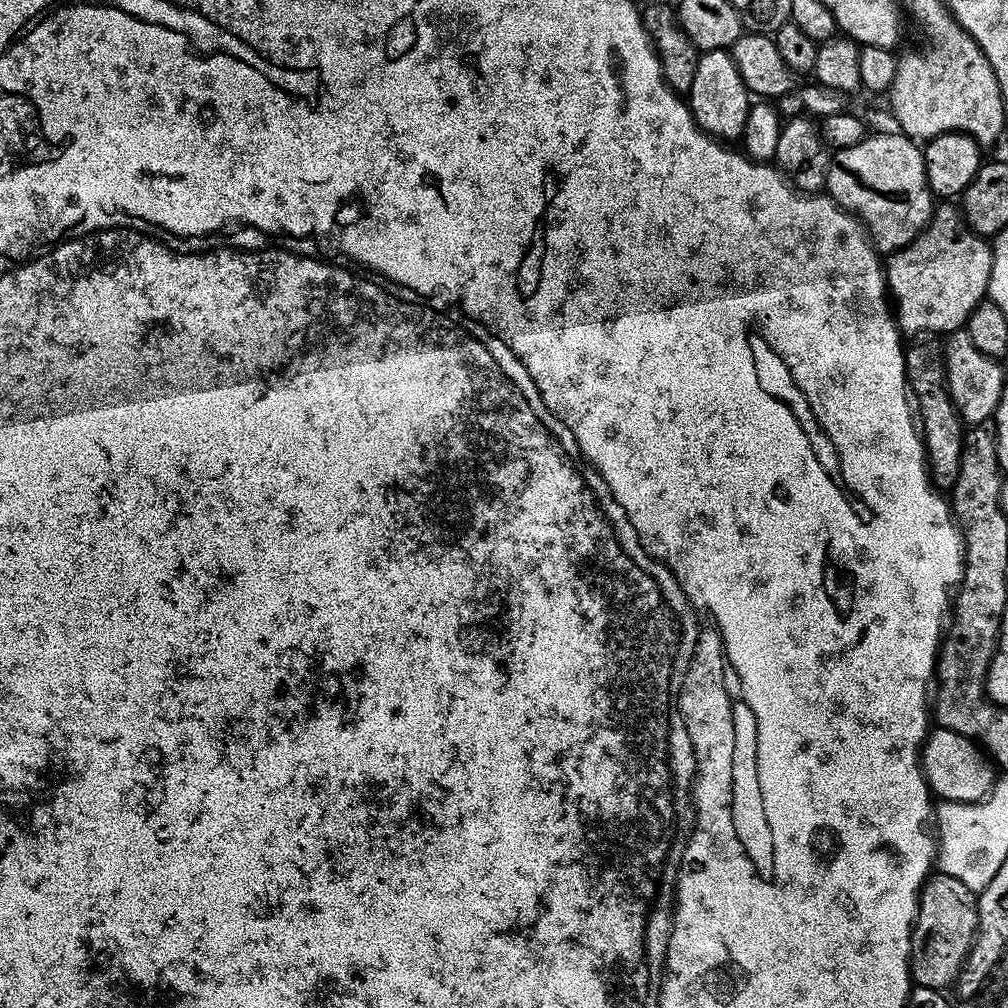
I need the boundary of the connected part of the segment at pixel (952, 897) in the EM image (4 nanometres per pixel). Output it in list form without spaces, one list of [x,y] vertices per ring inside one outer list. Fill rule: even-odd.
[[[942,871],[929,875],[920,890],[916,922],[912,926],[912,979],[919,987],[944,990],[955,985],[956,977],[976,936],[977,893]]]

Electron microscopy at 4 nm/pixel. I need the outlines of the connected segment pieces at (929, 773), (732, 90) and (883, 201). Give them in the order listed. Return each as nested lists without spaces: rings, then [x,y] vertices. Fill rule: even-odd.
[[[933,727],[924,740],[920,750],[920,768],[924,771],[924,780],[928,783],[928,791],[933,797],[950,802],[978,802],[984,800],[998,779],[997,769],[991,759],[982,751],[980,745],[970,738],[962,738],[962,734],[954,734],[954,730]]]
[[[729,49],[701,52],[694,82],[690,82],[690,90],[686,93],[686,103],[696,119],[696,125],[709,136],[721,142],[736,142],[741,139],[754,100],[746,82],[742,82],[742,74],[738,74],[738,66],[734,66],[734,58]]]
[[[899,131],[880,132],[877,136],[865,135],[854,146],[833,151],[828,165],[827,191],[846,212],[851,212],[860,221],[873,248],[880,254],[897,252],[902,246],[914,242],[920,231],[932,219],[934,197],[926,182],[926,166],[921,145],[911,136]]]

